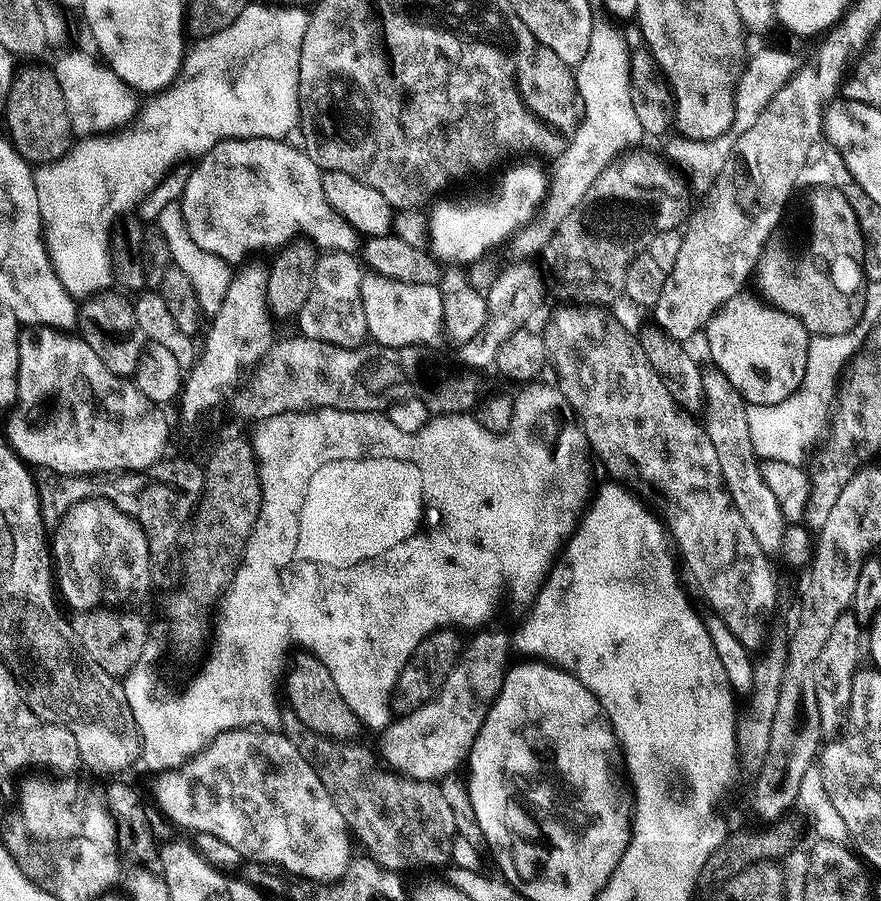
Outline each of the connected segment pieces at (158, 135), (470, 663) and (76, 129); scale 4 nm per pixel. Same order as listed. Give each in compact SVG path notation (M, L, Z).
M249 2L226 26L226 30L218 30L218 34L210 34L210 38L197 40L187 49L184 63L180 65L180 74L172 81L168 87L160 92L149 95L148 100L143 101L138 115L131 121L131 127L142 129L144 140L176 140L176 152L185 152L189 158L199 158L205 156L220 140L278 140L288 138L291 132L297 131L300 122L300 95L298 86L300 85L300 51L302 50L302 38L306 34L309 13L303 12L300 8L270 8L266 4L256 4Z
M480 630L472 641L463 645L460 659L434 699L425 708L393 719L383 729L382 754L393 771L411 780L443 781L459 765L467 761L468 752L476 741L484 721L485 709L472 708L476 696L494 698L500 693L504 673L509 667L510 636L504 632Z
M76 62L73 66L53 67L62 94L66 99L68 117L73 133L80 138L103 135L127 125L139 109L135 91L121 82L107 65L94 62Z

